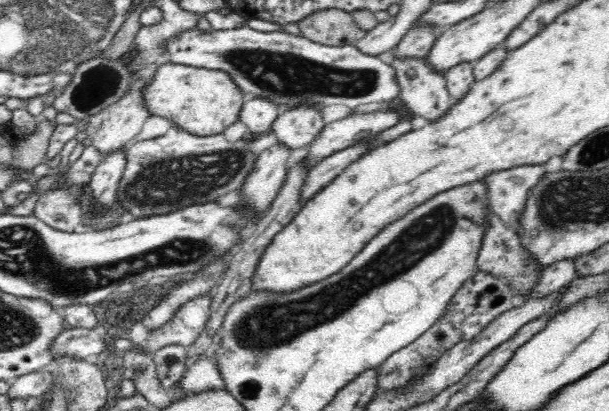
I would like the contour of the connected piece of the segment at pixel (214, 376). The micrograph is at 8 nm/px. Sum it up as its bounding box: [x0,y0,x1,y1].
[180,352,225,394]

